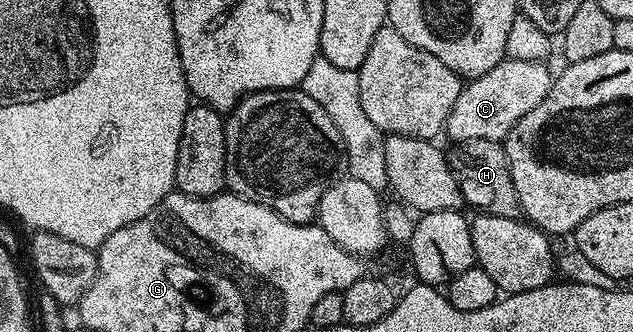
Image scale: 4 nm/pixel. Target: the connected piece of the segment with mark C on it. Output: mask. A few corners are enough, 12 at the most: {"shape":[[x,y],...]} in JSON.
{"shape":[[506,57],[470,79],[445,127],[498,142],[545,100],[553,74]]}

